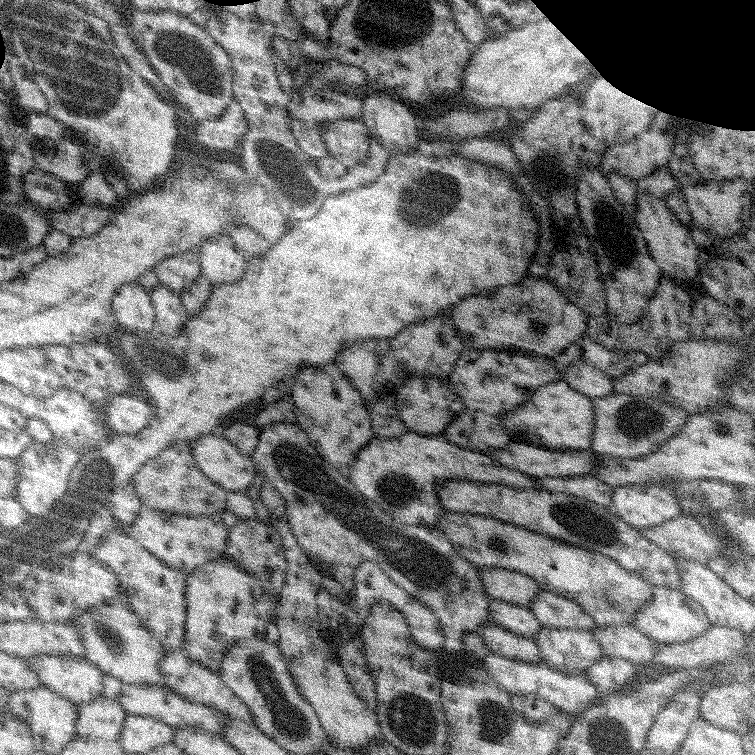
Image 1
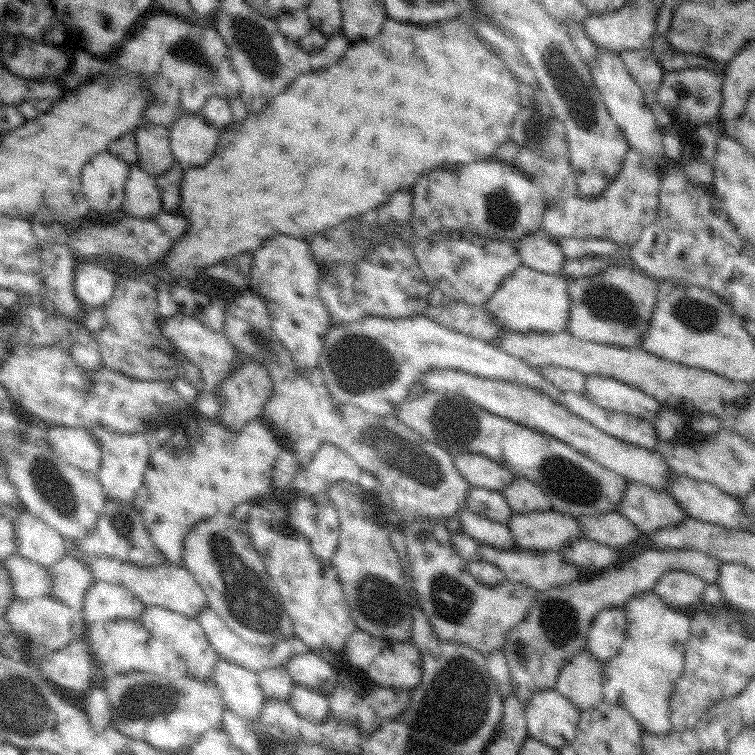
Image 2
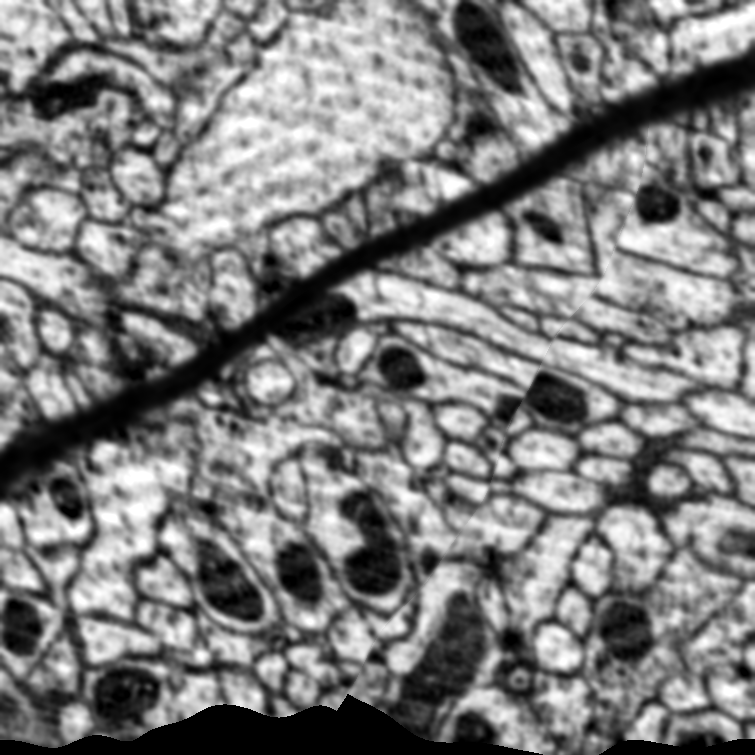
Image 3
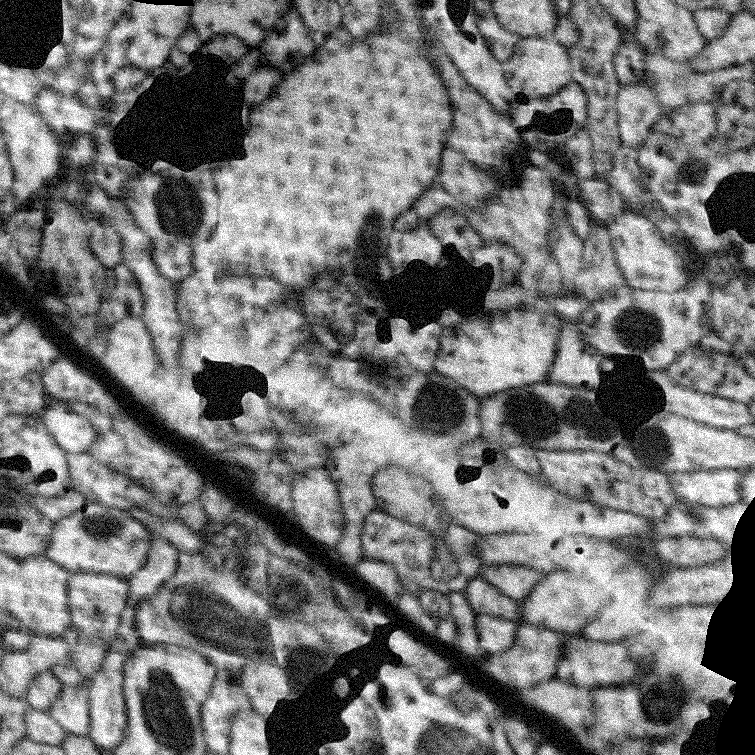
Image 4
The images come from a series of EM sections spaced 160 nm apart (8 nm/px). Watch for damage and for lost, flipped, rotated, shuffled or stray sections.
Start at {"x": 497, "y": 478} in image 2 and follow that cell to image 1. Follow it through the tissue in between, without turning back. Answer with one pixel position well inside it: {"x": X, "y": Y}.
{"x": 503, "y": 586}

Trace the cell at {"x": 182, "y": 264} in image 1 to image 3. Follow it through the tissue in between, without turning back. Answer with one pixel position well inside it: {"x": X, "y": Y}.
{"x": 105, "y": 203}

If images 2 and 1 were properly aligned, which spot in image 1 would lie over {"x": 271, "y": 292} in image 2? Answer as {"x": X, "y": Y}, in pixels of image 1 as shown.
{"x": 310, "y": 419}

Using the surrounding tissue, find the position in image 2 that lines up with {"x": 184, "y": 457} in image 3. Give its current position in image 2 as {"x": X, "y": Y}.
{"x": 234, "y": 490}

